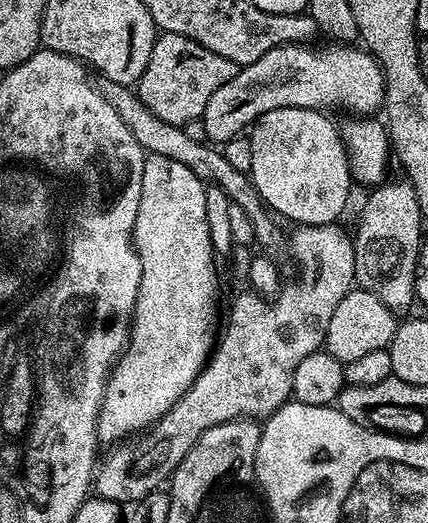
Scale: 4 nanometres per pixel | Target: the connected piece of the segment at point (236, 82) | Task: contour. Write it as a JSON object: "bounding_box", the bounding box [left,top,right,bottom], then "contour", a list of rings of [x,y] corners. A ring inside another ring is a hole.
{"bounding_box":[201,43,386,145],"contour":[[[304,43],[273,47],[273,51],[265,51],[257,63],[242,66],[229,83],[221,83],[221,87],[209,95],[201,118],[204,138],[215,145],[225,144],[240,136],[266,111],[278,107],[343,109],[359,117],[382,110],[386,83],[378,61],[366,48],[351,43],[323,44],[327,45]]]}

